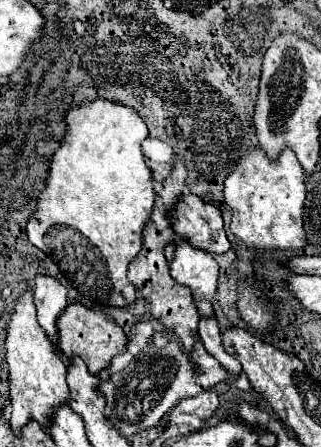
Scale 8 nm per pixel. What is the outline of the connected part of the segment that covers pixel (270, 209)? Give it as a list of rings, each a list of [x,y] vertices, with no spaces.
[[[259,146],[241,154],[237,168],[225,180],[225,204],[231,208],[231,232],[249,248],[257,250],[297,250],[305,246],[303,230],[305,170],[291,148],[285,148],[275,160]]]

